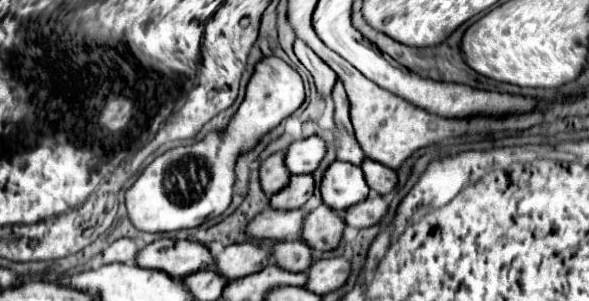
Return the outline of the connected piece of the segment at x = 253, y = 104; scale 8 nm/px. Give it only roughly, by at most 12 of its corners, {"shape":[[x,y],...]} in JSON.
{"shape":[[263,57],[225,135],[169,149],[125,191],[139,231],[221,215],[235,161],[305,99]]}

